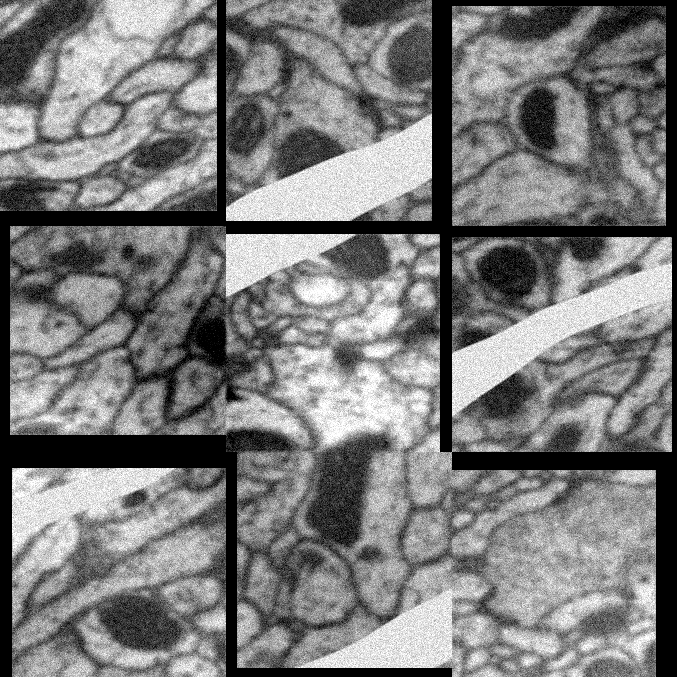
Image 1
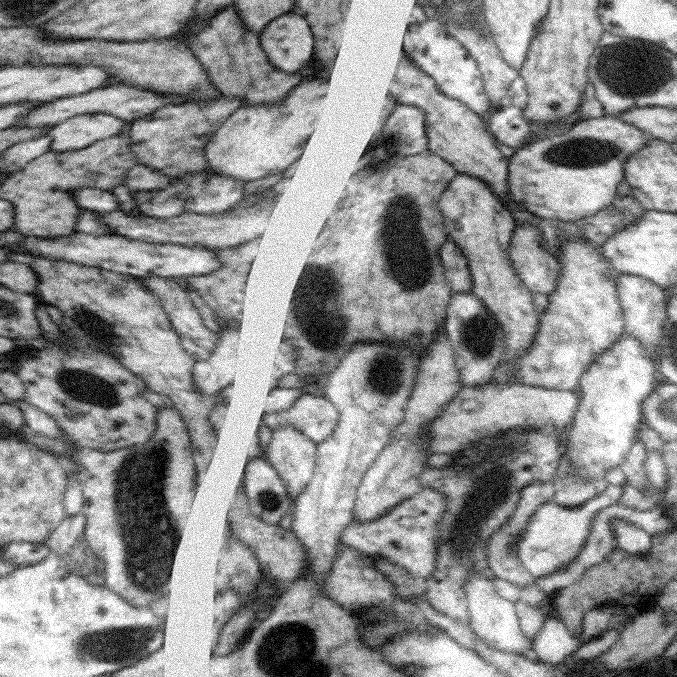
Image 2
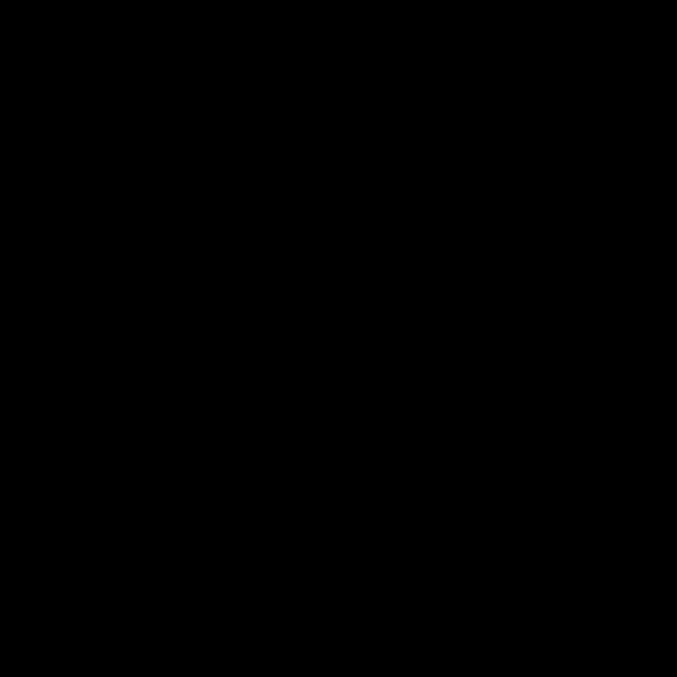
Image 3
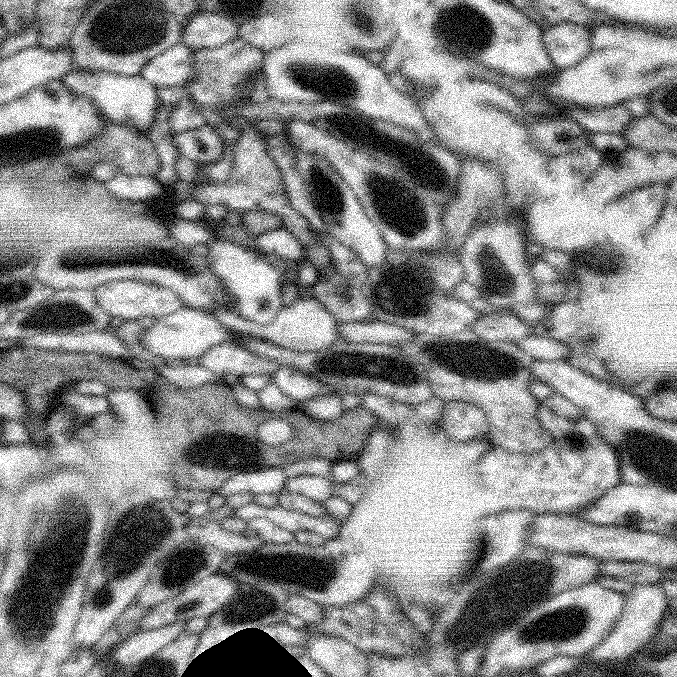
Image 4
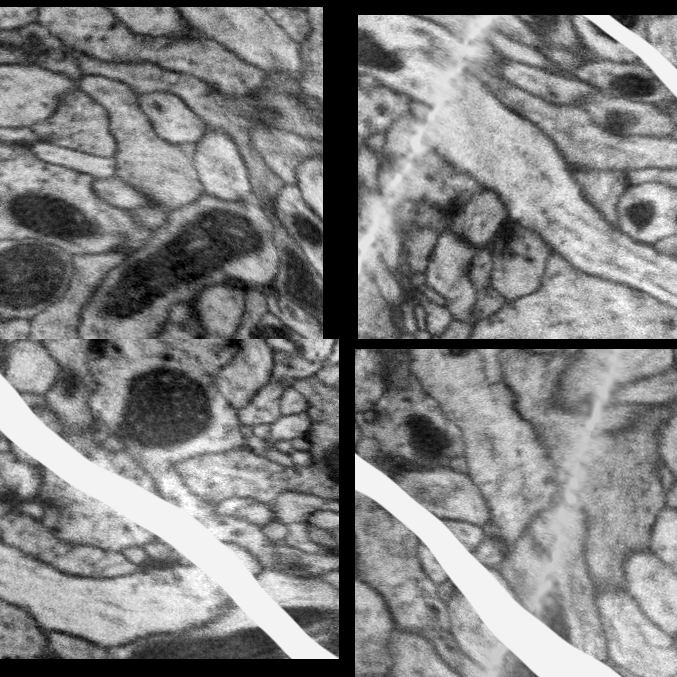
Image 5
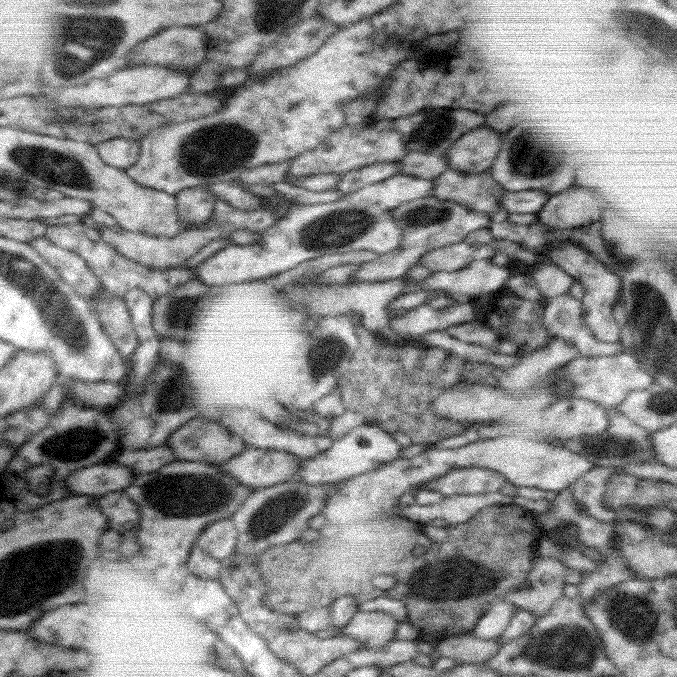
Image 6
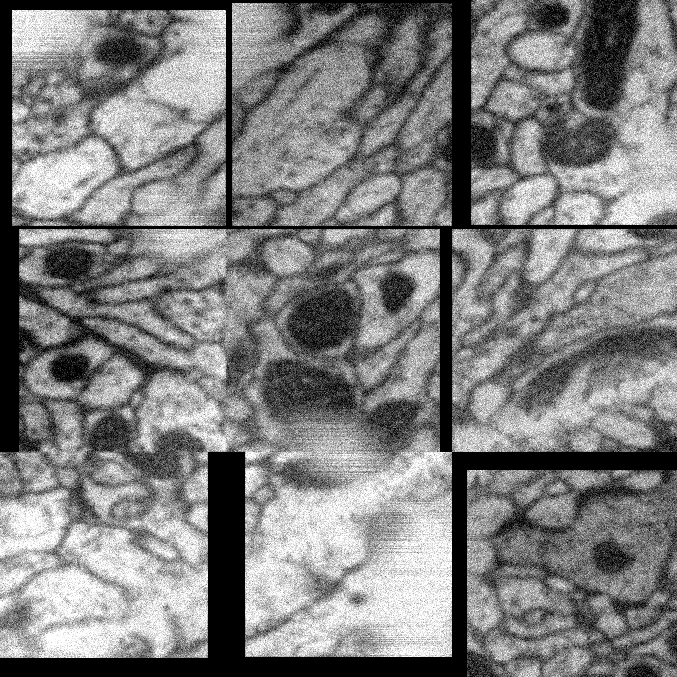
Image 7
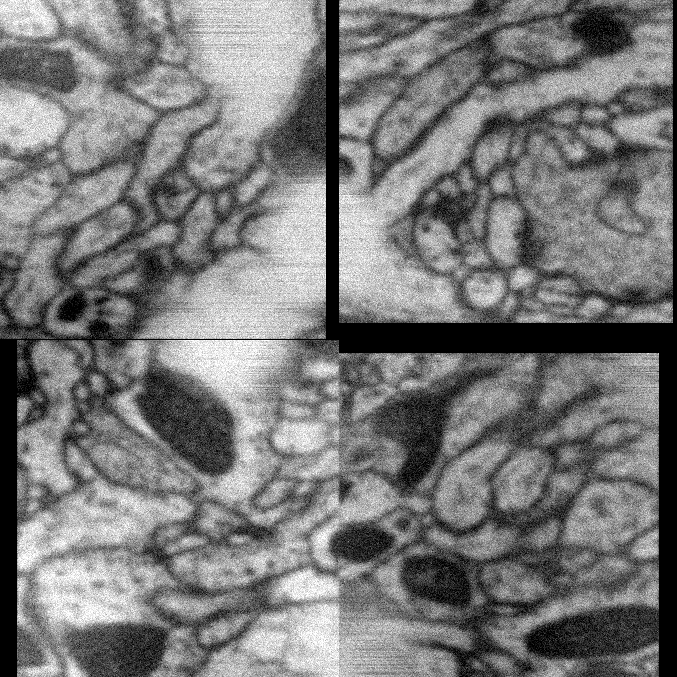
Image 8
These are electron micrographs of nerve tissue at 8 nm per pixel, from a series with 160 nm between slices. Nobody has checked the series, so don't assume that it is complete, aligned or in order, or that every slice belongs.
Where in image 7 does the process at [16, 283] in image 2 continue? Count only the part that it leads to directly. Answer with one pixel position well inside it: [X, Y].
[111, 387]

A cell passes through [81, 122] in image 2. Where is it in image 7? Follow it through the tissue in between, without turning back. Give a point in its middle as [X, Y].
[154, 198]

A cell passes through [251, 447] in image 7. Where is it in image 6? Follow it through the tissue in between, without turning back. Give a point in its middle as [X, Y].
[145, 463]

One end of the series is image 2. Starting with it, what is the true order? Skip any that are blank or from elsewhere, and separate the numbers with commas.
2, 5, 8, 1, 7, 4, 6

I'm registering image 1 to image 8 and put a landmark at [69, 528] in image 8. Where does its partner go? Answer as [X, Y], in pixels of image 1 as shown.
[272, 362]

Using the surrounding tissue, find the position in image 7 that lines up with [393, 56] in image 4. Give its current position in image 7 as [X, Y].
[314, 213]

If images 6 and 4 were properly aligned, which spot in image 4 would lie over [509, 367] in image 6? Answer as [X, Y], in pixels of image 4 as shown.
[178, 239]

